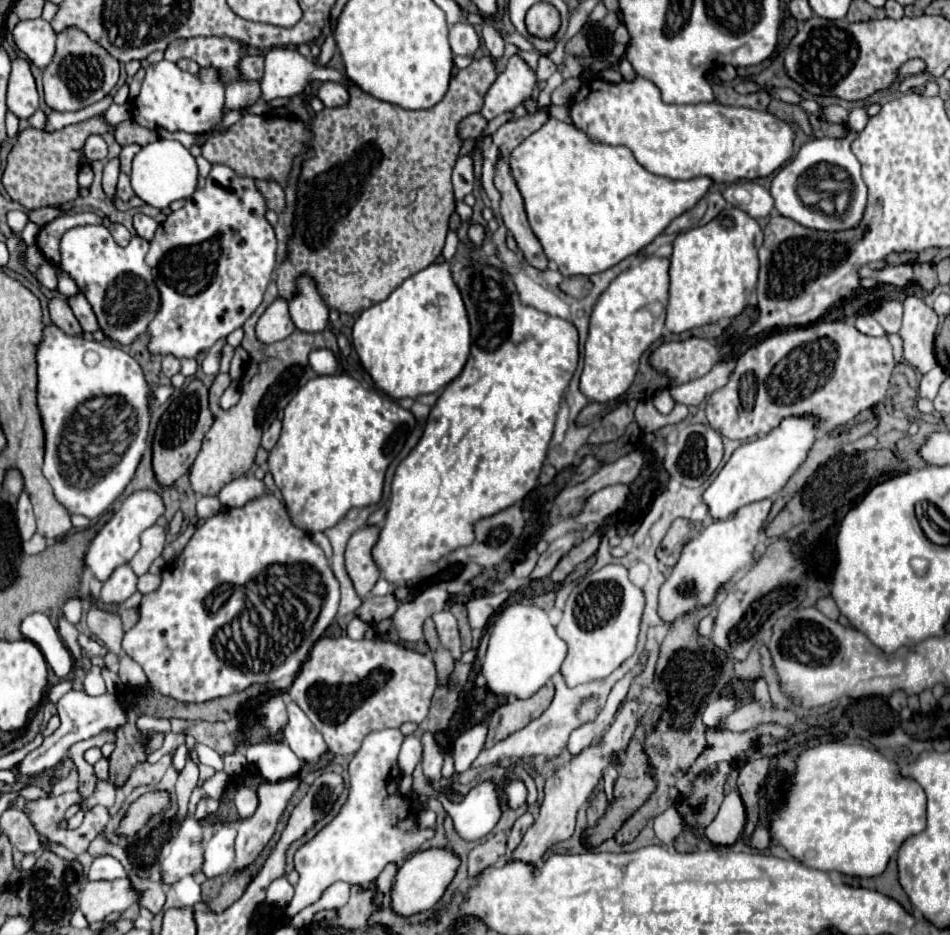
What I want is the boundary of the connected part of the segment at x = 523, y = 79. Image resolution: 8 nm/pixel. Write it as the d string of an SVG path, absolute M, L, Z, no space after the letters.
M509 58L505 72L497 76L497 80L483 96L481 116L493 120L505 110L513 110L515 106L523 104L527 96L531 96L533 88L535 88L535 74L527 72L527 64L523 64L523 60L519 58Z

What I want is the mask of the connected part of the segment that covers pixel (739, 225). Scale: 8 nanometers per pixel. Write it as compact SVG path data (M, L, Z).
M727 206L709 224L681 232L673 242L671 286L665 328L681 334L713 324L719 318L735 318L747 304L758 280L758 250L763 244L759 224L739 208Z

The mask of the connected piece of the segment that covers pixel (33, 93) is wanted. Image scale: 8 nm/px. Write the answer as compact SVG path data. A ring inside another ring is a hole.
M15 58L11 62L11 78L7 90L7 108L17 118L29 118L39 108L39 96L35 78L29 70L29 62L23 58Z

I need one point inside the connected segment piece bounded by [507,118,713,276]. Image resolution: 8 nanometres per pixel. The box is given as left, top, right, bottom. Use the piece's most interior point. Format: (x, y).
(591, 205)

